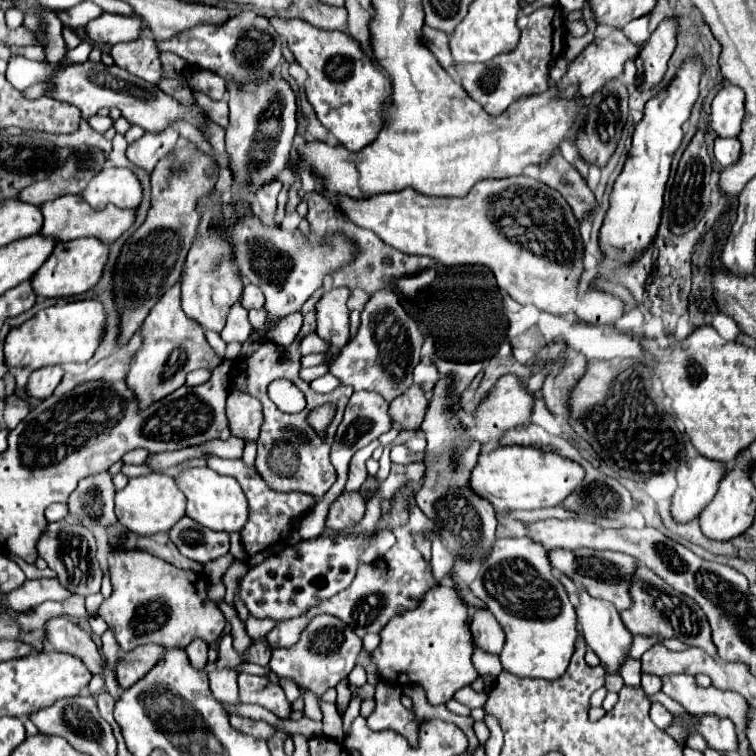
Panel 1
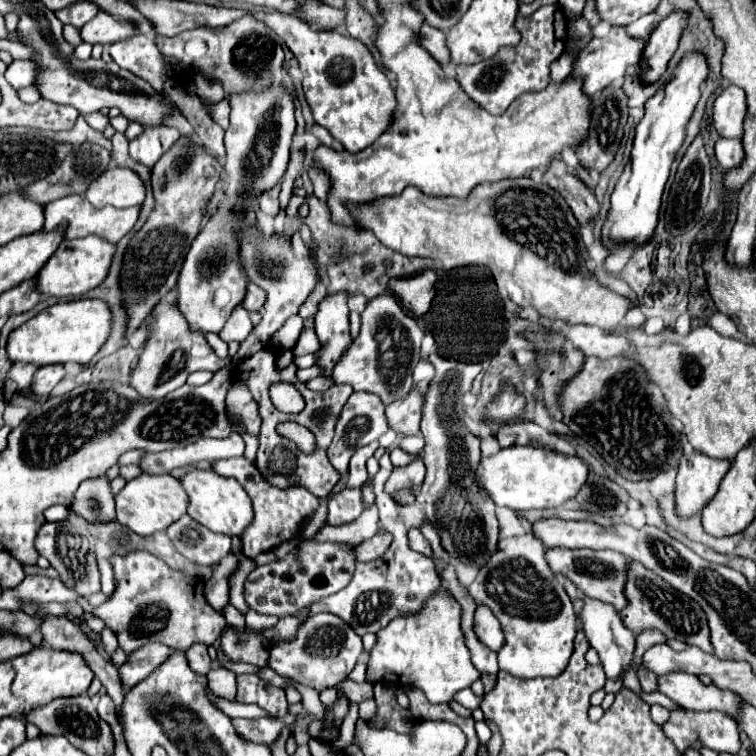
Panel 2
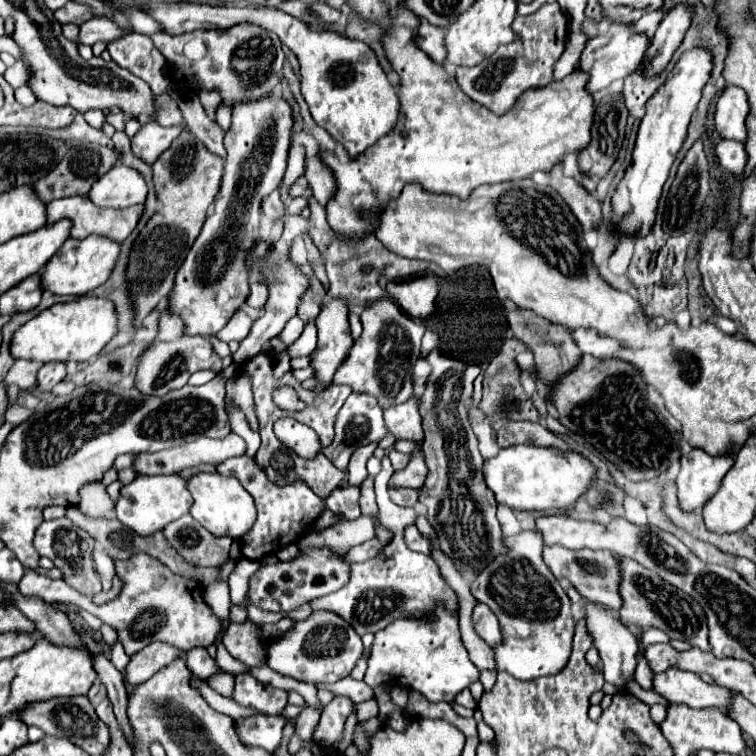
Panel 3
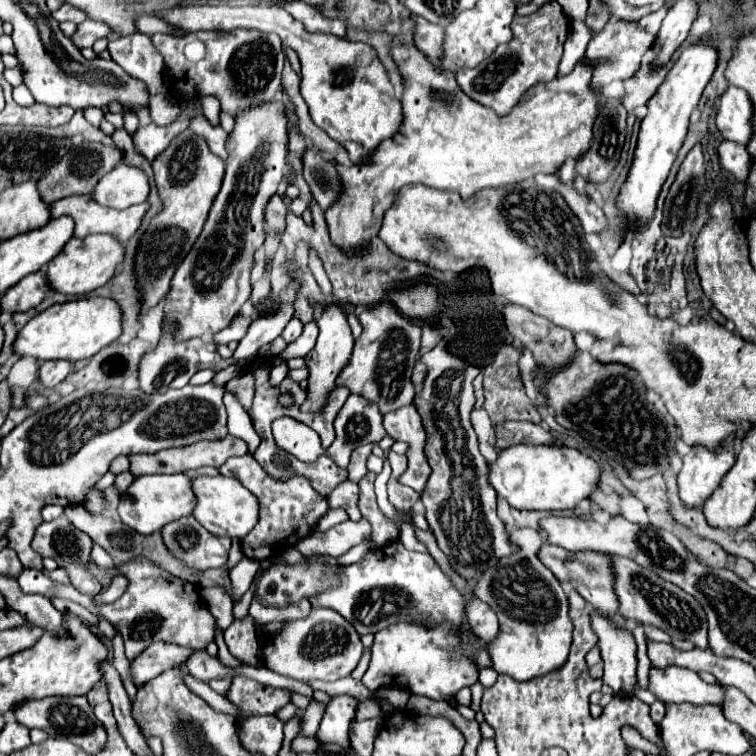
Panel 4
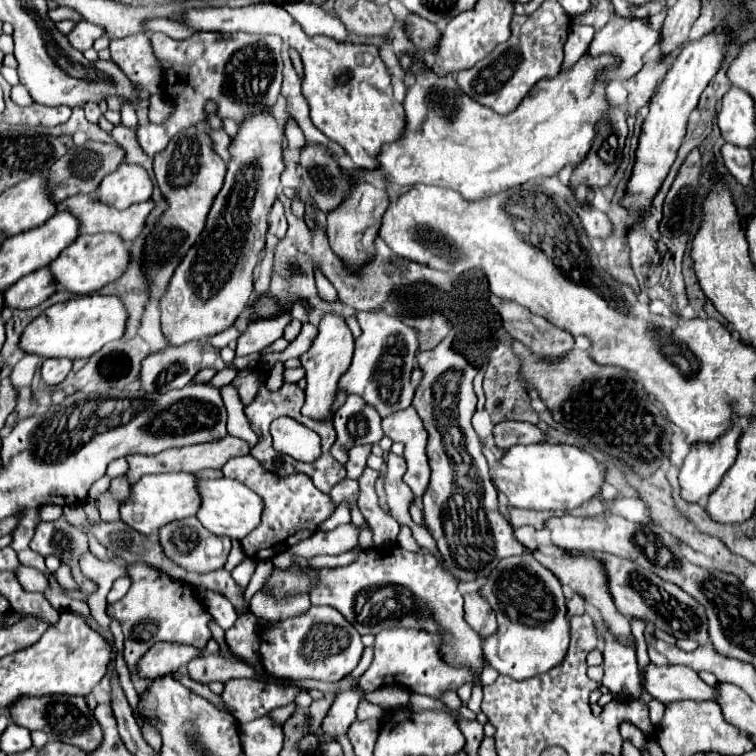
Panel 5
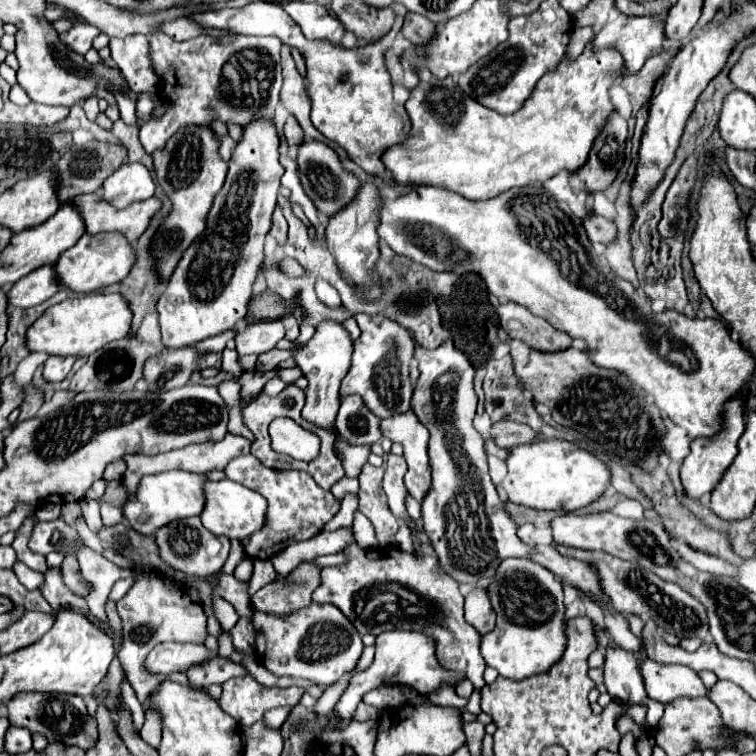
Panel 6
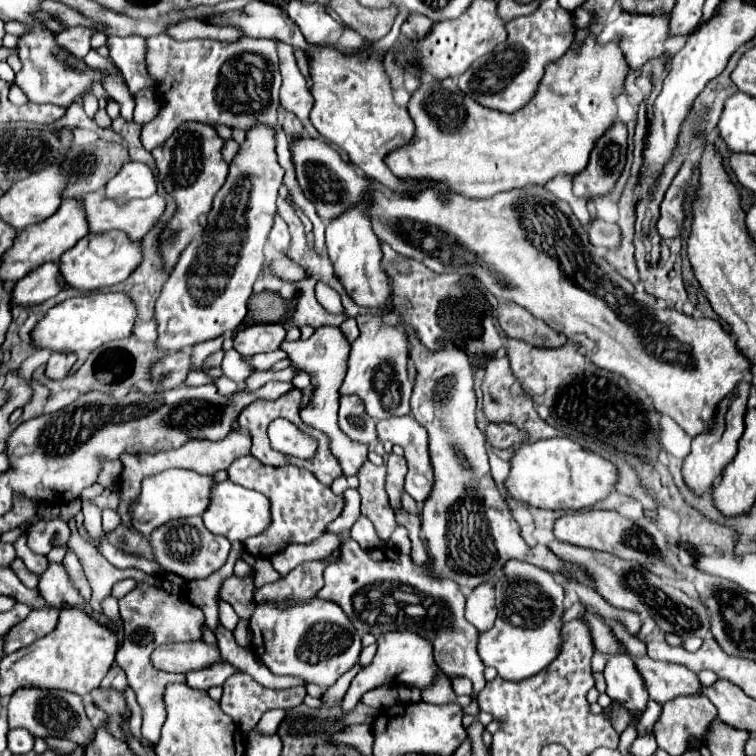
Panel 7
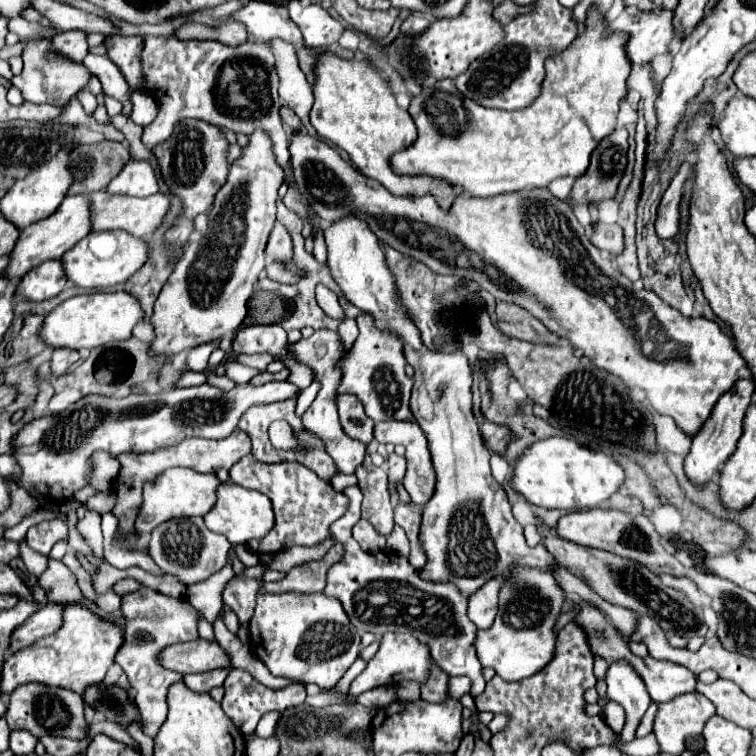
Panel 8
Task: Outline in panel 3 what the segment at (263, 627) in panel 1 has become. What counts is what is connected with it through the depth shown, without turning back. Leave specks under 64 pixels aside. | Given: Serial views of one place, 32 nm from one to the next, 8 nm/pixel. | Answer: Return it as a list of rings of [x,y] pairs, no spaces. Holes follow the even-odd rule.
[[[252,604],[248,606],[248,622],[252,622],[254,626],[258,626],[258,628],[262,628],[262,626],[266,626],[266,624],[276,624],[280,618],[284,618],[286,614],[274,614],[274,612],[264,612],[264,610],[260,610],[260,608],[254,608]]]

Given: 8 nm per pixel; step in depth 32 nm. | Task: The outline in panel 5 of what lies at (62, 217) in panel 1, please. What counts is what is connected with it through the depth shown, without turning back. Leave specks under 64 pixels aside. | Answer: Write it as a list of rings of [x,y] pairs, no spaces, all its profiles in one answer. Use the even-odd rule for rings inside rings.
[[[78,194],[78,196],[70,196],[70,200],[62,200],[56,204],[56,212],[68,210],[70,214],[76,216],[80,234],[114,232],[122,236],[124,242],[130,242],[138,236],[152,208],[154,204],[148,200],[148,202],[132,204],[126,210],[116,210],[112,206],[98,202],[96,194]]]

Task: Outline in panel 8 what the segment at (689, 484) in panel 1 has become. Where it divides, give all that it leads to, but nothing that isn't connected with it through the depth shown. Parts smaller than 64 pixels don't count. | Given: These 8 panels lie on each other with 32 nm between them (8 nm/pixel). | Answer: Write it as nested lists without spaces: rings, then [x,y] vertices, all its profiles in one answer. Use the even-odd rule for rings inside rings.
[[[744,378],[738,380],[734,384],[734,388],[718,400],[718,404],[714,406],[714,412],[712,412],[710,420],[706,422],[706,426],[692,438],[692,448],[684,460],[684,472],[686,472],[688,480],[694,480],[694,484],[698,484],[698,488],[702,488],[702,484],[714,480],[720,474],[722,464],[726,464],[726,460],[734,454],[736,444],[742,436],[742,420],[744,420],[746,408],[750,404],[752,392],[754,392],[752,380],[744,380]]]

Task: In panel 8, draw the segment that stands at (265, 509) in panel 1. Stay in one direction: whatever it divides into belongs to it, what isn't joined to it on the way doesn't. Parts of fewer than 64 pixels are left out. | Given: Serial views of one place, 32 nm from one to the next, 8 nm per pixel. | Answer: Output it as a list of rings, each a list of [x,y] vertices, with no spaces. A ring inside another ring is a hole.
[[[248,454],[230,468],[230,478],[234,484],[266,494],[272,502],[274,528],[262,536],[262,540],[248,540],[248,548],[258,556],[276,554],[290,546],[314,546],[322,542],[326,536],[330,536],[330,524],[348,508],[348,498],[344,494],[334,492],[328,482],[318,480],[314,472],[296,462],[262,464],[254,460],[252,454]]]

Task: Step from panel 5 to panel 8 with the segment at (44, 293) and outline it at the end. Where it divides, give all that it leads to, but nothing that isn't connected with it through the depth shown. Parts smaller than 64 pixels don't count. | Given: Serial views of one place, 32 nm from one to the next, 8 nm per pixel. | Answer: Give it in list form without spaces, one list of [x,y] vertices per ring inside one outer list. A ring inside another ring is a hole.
[[[48,260],[36,268],[32,268],[18,284],[16,298],[30,300],[30,302],[42,302],[56,294],[60,294],[66,288],[66,276],[62,272],[60,260]]]

